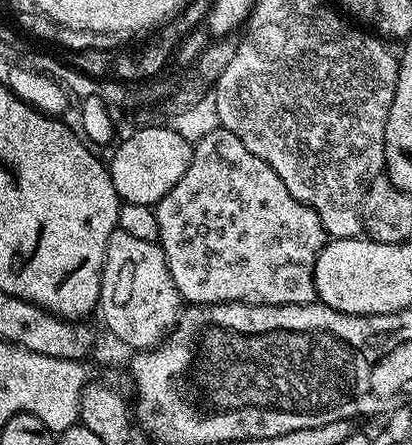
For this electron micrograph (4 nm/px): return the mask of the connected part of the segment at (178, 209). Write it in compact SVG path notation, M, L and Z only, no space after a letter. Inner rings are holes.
M219 126L201 140L193 143L193 156L191 165L187 165L187 173L179 177L175 189L171 189L167 197L163 197L155 204L155 210L159 221L159 246L169 266L171 281L175 281L177 291L186 304L231 303L242 297L252 297L257 301L277 300L283 303L312 303L317 299L317 290L313 284L313 270L315 261L327 242L327 236L319 217L307 205L291 197L287 185L279 181L279 173L275 173L275 169L271 169L267 161L255 157L255 153L251 153L251 149L247 149L247 145L243 145L243 141L239 141L239 137L235 137L235 133L231 133L227 128Z

